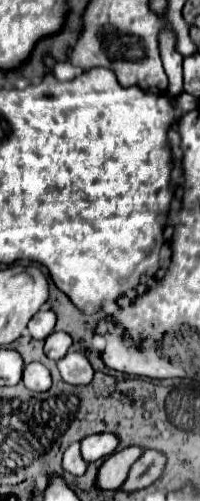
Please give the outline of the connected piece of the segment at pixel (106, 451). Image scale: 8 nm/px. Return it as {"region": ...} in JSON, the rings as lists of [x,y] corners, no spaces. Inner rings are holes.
{"region":[[[94,434],[94,436],[86,436],[80,442],[80,454],[82,460],[90,464],[110,456],[116,450],[116,446],[118,446],[118,438],[114,434]]]}

